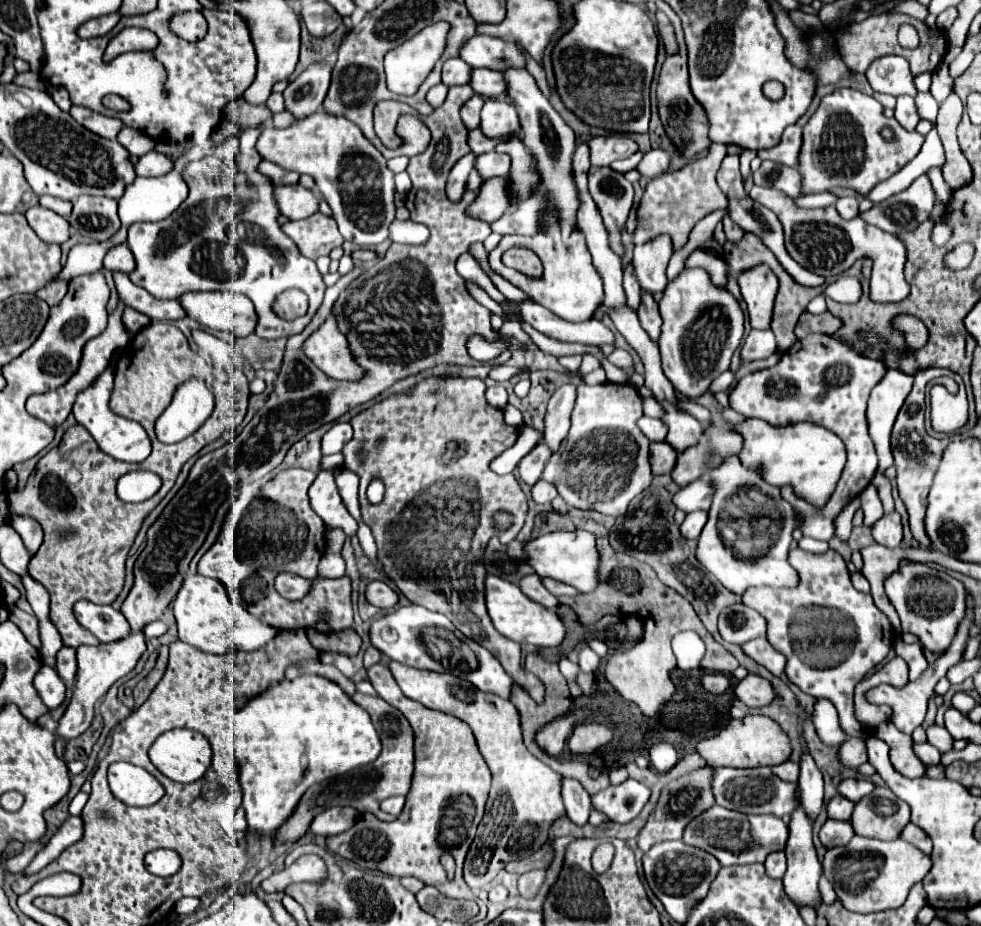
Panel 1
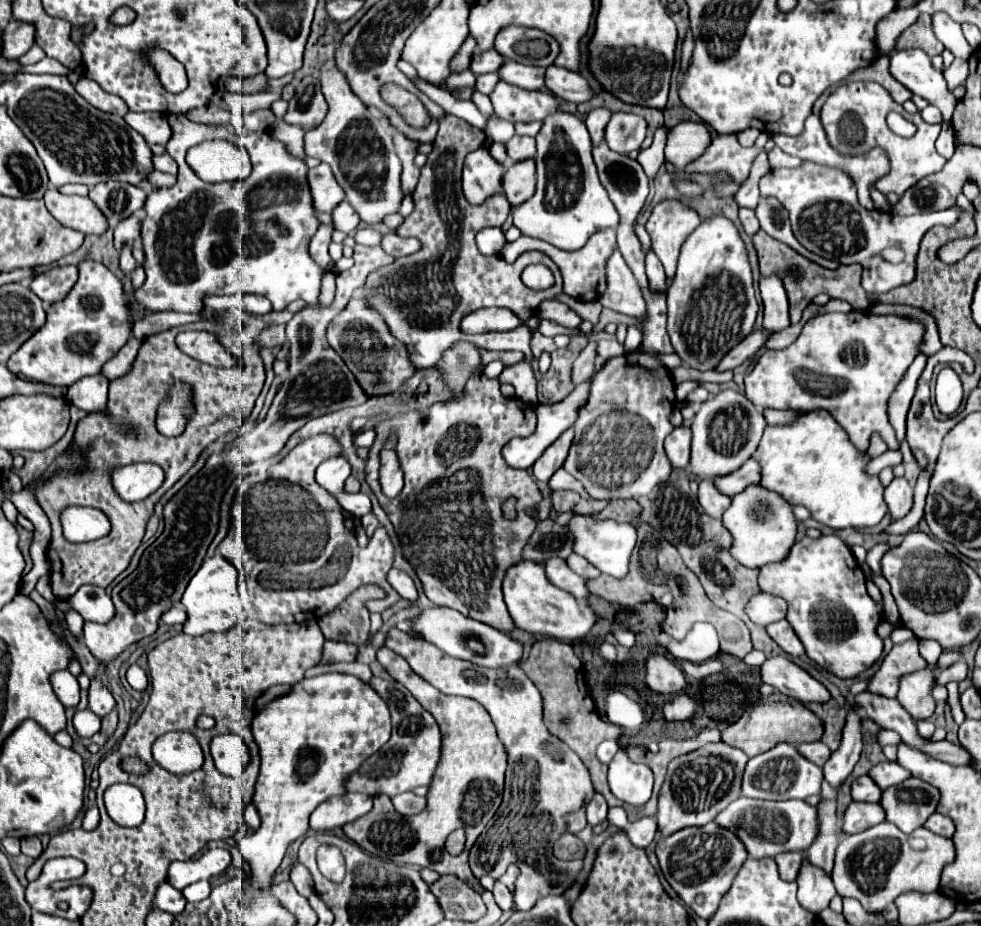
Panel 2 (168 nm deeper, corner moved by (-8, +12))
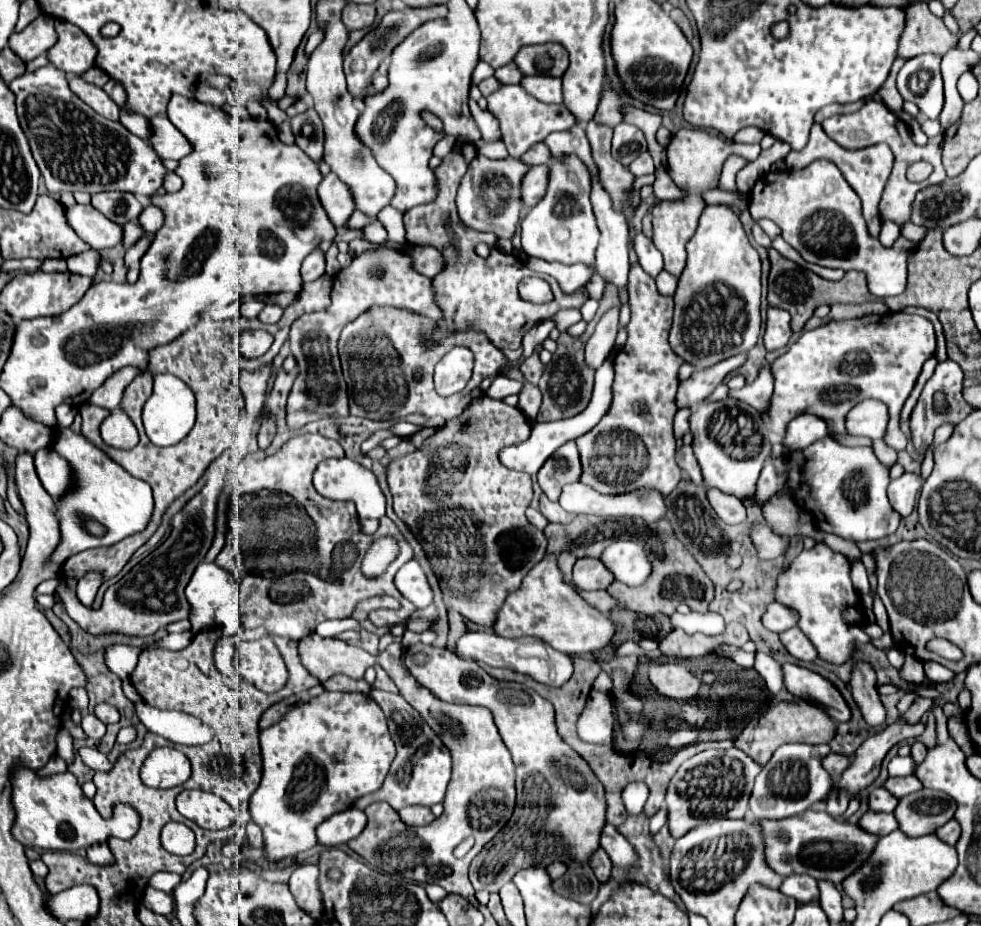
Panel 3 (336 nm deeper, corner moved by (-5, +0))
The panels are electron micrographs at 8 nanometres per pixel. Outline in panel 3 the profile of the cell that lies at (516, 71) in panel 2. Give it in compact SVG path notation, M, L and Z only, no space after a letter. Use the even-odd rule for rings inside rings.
M532 75L522 77L522 89L544 103L562 103L562 81L550 75Z

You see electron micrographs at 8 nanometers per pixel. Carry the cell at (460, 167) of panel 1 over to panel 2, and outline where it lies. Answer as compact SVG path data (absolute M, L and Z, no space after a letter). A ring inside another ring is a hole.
M483 145L465 157L463 167L463 193L471 205L485 203L487 197L501 189L503 163L495 161L489 149Z

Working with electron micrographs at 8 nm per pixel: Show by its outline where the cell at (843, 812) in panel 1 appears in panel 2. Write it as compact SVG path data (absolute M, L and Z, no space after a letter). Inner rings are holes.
M863 775L853 783L851 793L853 793L855 801L881 801L883 789L877 787L877 783L869 775Z

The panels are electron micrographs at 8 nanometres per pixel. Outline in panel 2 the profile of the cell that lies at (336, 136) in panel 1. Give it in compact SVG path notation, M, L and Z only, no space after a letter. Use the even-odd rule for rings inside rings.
M333 67L321 71L321 89L329 105L325 121L313 129L305 131L305 155L317 157L331 165L337 183L345 189L347 201L359 213L361 221L375 225L383 221L385 215L399 211L403 191L401 191L401 161L395 155L391 135L385 123L377 119L357 95L353 95L345 75Z

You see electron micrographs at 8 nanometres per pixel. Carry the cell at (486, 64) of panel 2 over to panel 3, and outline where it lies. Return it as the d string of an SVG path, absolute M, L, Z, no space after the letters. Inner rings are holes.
M508 63L506 67L500 67L500 69L496 69L494 77L496 77L496 79L502 83L502 85L508 85L508 83L520 83L520 79L522 79L522 73L518 71L518 67L516 67L514 63Z

